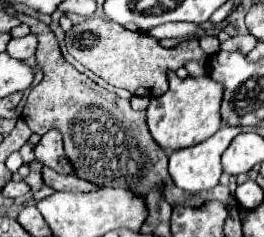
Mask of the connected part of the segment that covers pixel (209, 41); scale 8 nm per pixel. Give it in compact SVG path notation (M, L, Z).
M204 35L204 37L200 37L199 43L202 51L204 51L206 55L214 55L214 53L220 51L220 41L218 41L218 37L214 37L214 35Z

